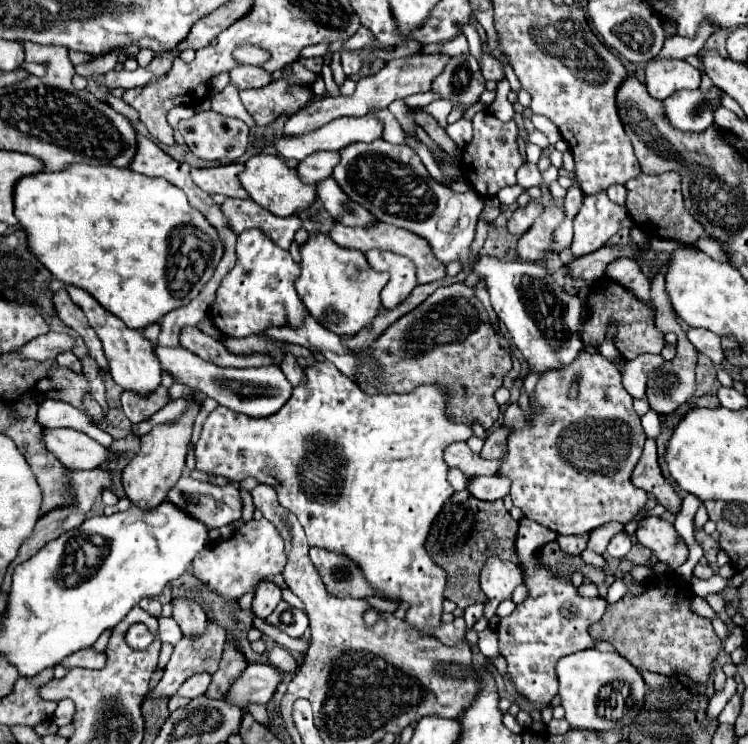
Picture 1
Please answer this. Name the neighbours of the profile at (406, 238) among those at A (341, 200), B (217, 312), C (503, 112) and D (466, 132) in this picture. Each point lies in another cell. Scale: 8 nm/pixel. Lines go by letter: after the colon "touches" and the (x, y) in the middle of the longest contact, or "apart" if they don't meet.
A: touches (353, 225)
B: apart
C: apart
D: apart

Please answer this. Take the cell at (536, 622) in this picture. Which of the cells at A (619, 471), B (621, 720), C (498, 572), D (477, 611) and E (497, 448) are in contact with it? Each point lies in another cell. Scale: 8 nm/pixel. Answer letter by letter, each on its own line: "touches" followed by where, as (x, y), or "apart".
A: touches (541, 525)
B: touches (560, 659)
C: touches (523, 576)
D: apart
E: apart

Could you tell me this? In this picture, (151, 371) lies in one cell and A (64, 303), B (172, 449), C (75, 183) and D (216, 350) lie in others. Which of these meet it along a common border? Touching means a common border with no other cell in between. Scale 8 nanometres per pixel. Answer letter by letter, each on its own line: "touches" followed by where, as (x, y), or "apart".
A: touches (90, 326)
B: apart
C: touches (104, 307)
D: apart

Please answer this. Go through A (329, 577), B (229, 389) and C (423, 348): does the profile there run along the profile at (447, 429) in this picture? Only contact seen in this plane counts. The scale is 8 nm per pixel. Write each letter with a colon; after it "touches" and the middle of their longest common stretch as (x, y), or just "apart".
A: touches (351, 561)
B: touches (287, 400)
C: touches (413, 390)

